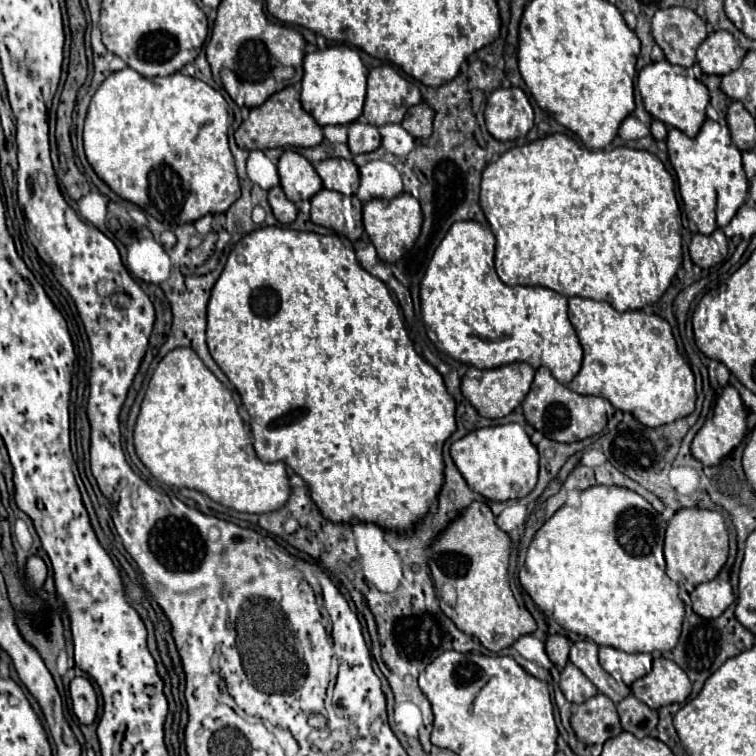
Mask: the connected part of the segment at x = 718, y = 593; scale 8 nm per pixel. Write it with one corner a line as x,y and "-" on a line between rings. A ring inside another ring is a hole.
715,578
707,584
699,584
699,588
695,588
691,592
693,612
707,620
721,616
725,612
725,608
729,604
733,604
733,600
735,600
735,594
733,594
729,582
725,582
721,578

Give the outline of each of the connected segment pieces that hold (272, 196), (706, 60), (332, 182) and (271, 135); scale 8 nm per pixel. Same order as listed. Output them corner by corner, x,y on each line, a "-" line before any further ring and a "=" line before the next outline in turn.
275,186
275,188
269,190
269,204
271,204
271,210
273,210
275,218
281,224
291,224
297,218
297,208
291,200
287,200
281,186
=
727,30
711,32
697,48
697,62
705,74
729,74
739,68
745,52
=
329,158
317,166
317,174
323,180
327,190
341,192
345,196
353,196
359,190
359,168
353,160
345,158
=
285,86
283,90
275,92
275,96
271,96
263,106
251,110
249,118
237,128
235,142
239,148
245,148
245,150
267,150
267,148
279,148
279,146
311,148
323,142
323,130
313,120
313,116
309,116
303,110
299,92
293,86

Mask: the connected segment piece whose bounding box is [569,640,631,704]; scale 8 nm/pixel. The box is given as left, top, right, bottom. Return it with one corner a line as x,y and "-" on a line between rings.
579,640
571,646
571,654
569,654
569,660
571,664
575,664
595,686
601,694
609,696
615,704
621,702
627,694
631,693
630,687
623,682
615,682
611,674
607,674
599,660
597,660
597,644
591,642
591,640

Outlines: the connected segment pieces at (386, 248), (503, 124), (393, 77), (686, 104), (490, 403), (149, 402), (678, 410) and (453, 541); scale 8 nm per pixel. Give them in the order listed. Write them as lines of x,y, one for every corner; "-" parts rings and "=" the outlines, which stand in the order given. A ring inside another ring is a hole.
407,192
391,200
379,200
379,198
369,200
363,208
365,232
369,234
373,246
377,248
377,256
389,264
399,262
413,248
421,232
421,222
423,222
423,214
421,214
420,202
=
497,88
485,108
487,130
497,140
515,140
533,126
533,108
521,88
=
377,66
369,72
363,116
373,126
399,124
405,112
421,102
419,88
393,66
=
667,60
651,62
639,72
637,88
643,98
645,110
653,118
661,120
665,126
673,126
673,128
681,130
689,138
695,138
697,132
701,130
703,122
707,120
705,108
709,104
709,90
697,78
689,76
689,72
681,66
673,66
=
515,362
491,370
479,370
479,368
469,368
463,382
461,382
461,392
467,396
467,400
477,408
477,412
485,418
503,418
511,414
529,394
531,382
533,382
535,370
525,364
525,362
=
175,348
155,368
141,412
135,424
135,452
145,468
163,484
177,488
193,488
207,494
211,500
237,512
263,514
279,510
289,498
289,478
285,464
265,464
255,456
253,440
231,392
215,378
215,374
199,360
191,348
=
577,296
569,298
569,320
577,330
577,336
583,346
583,366
569,384
573,392
607,398
616,410
633,414
641,424
647,424
651,428
675,422
677,418
689,416
695,410
695,378
683,356
677,352
675,338
667,320
657,314
645,314
643,310
617,312
607,302
=
473,502
445,530
443,538
433,544
433,554
429,560
435,590
439,592
443,584
453,584
457,590
457,602
453,606
441,604
441,610
455,622
461,632
479,638
479,642
491,652
501,652
519,636
537,630
533,618
521,618
521,608
517,606
509,588
509,554
509,534
495,524
495,516
485,502

